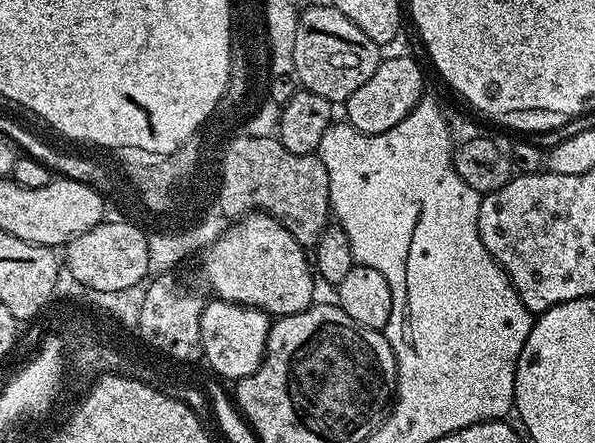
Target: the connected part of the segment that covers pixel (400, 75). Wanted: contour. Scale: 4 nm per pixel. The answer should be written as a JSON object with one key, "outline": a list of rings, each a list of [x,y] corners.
{"outline":[[[398,55],[395,59],[386,57],[376,69],[376,73],[372,73],[372,77],[368,77],[368,81],[364,81],[364,85],[360,85],[360,89],[356,89],[356,93],[352,93],[352,97],[346,99],[344,119],[365,135],[384,133],[392,129],[392,125],[400,125],[400,121],[408,117],[410,110],[423,97],[422,71],[418,68],[417,61],[409,59],[406,55]]]}

